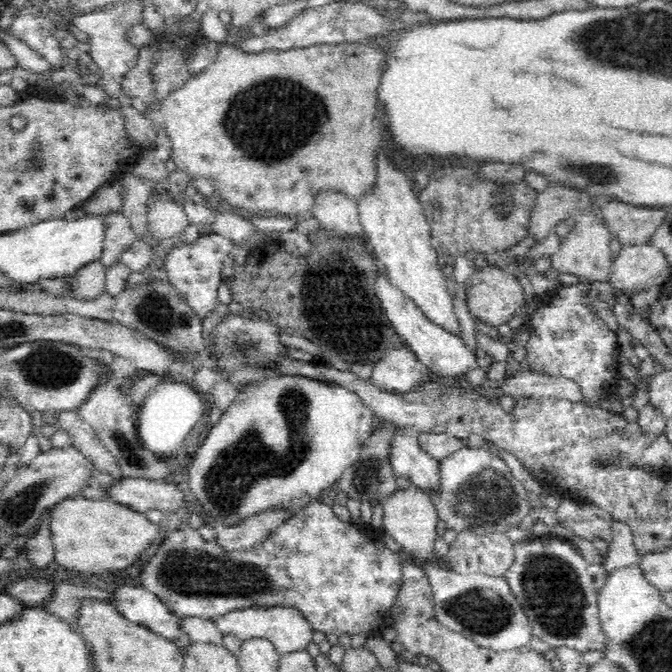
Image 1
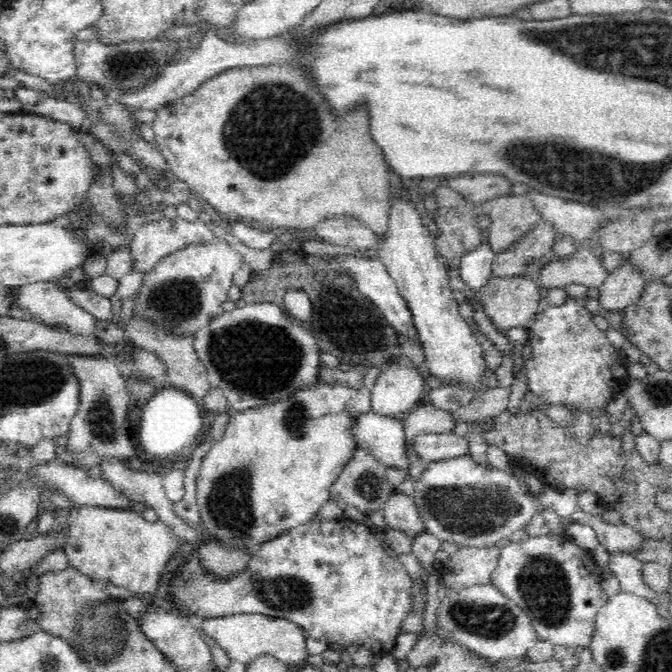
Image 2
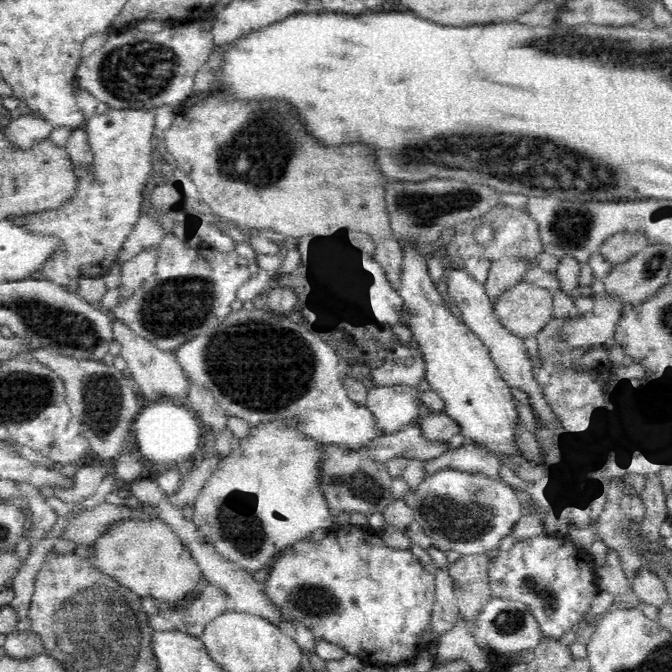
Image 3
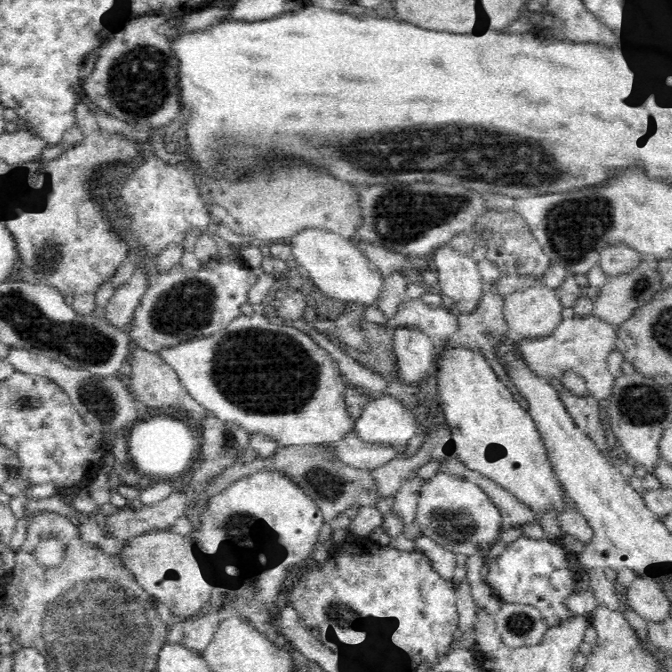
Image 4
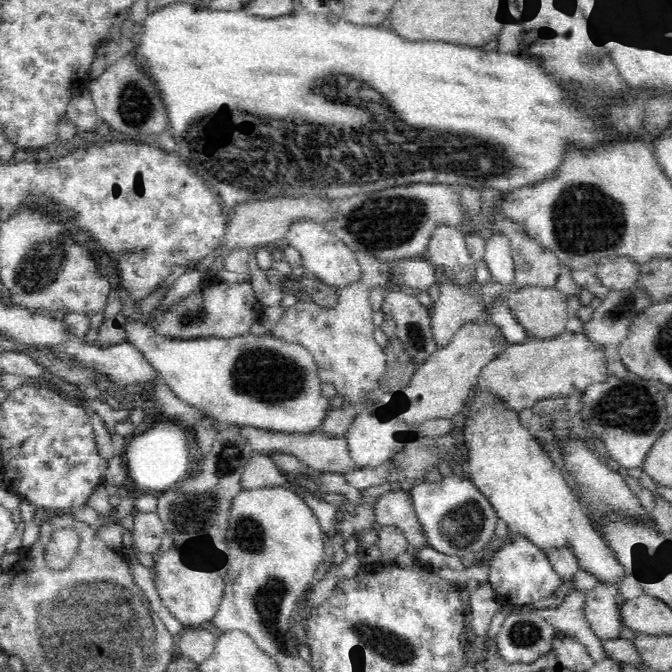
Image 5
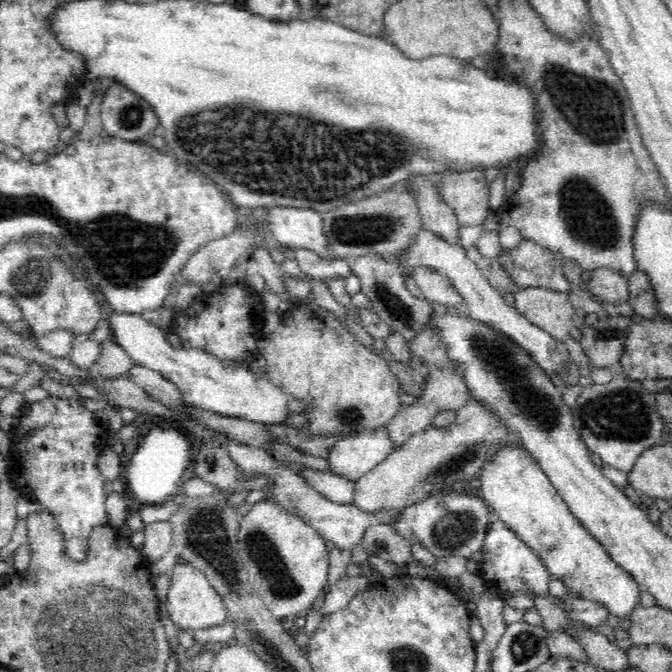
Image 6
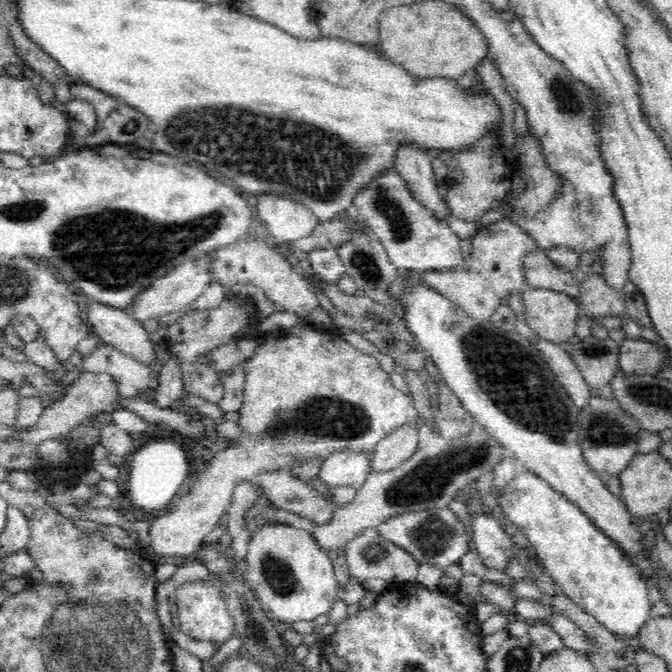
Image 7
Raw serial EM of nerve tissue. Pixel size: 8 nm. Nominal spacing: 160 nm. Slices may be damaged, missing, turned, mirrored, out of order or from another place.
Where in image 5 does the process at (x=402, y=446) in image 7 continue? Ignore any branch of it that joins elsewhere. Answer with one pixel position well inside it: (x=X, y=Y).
(x=440, y=388)

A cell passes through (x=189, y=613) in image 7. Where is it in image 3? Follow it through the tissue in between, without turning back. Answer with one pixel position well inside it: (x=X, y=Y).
(x=143, y=555)

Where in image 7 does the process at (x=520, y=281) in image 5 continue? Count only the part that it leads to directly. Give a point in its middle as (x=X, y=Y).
(x=540, y=273)

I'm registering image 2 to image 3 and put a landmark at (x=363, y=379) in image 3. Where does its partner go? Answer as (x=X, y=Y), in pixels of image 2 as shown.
(x=363, y=379)

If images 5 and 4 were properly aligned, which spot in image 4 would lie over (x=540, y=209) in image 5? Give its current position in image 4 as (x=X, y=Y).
(x=540, y=209)

